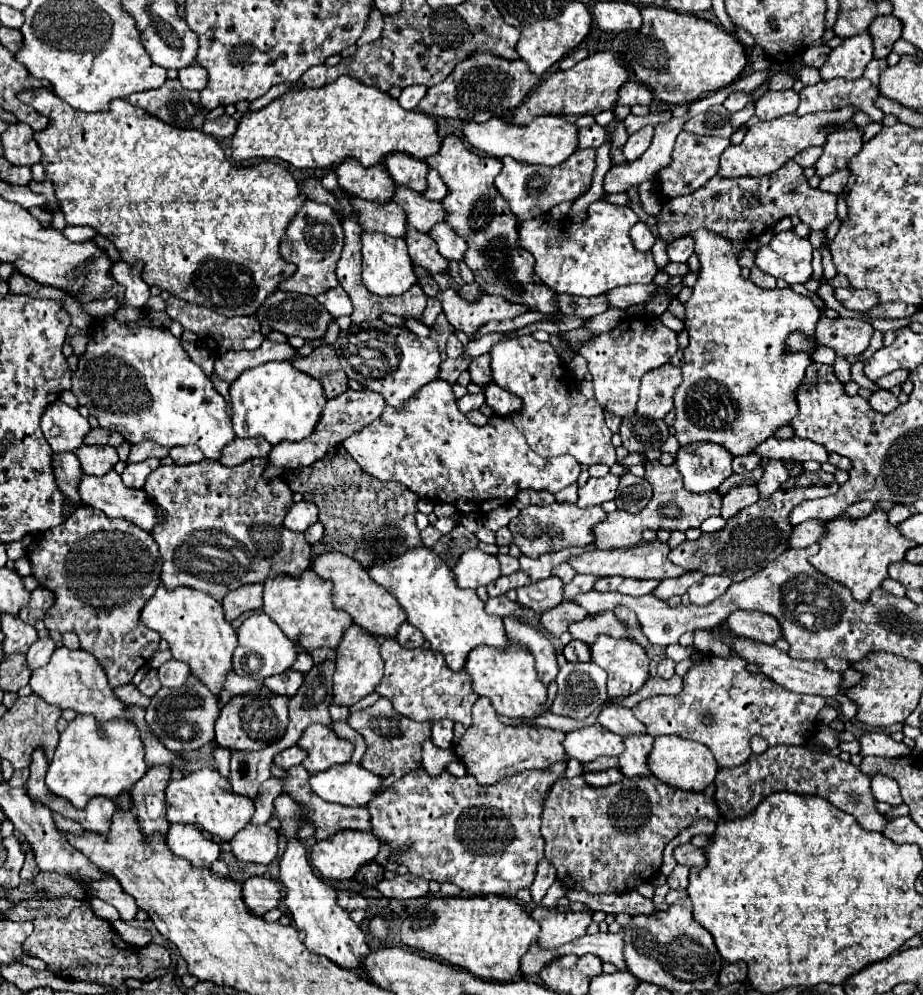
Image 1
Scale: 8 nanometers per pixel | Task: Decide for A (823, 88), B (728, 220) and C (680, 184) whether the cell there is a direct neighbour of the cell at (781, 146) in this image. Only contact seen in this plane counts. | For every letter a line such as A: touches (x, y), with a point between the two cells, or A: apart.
A: touches (826, 110)
B: touches (755, 176)
C: touches (719, 158)

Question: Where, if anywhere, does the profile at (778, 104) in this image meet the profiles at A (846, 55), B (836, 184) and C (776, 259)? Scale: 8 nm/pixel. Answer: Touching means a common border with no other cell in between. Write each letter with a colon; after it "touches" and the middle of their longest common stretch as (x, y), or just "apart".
A: apart
B: apart
C: apart

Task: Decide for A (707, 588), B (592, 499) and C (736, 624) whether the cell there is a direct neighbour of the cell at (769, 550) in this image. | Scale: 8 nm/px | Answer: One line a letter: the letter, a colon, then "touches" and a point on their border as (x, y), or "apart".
A: touches (720, 574)
B: apart
C: apart

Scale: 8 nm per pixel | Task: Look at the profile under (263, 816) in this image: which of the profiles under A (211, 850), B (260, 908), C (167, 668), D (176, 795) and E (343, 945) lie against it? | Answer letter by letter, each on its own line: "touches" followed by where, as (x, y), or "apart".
A: apart
B: apart
C: apart
D: touches (254, 811)
E: touches (273, 803)

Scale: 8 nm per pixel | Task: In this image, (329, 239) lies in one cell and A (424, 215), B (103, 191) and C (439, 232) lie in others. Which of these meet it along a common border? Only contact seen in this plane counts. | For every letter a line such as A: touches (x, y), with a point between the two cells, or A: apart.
A: apart
B: touches (280, 245)
C: apart

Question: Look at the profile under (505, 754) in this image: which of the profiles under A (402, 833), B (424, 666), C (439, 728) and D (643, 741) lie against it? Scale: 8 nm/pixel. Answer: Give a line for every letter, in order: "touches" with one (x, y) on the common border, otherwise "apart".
A: touches (512, 773)
B: touches (471, 715)
C: touches (452, 735)
D: apart

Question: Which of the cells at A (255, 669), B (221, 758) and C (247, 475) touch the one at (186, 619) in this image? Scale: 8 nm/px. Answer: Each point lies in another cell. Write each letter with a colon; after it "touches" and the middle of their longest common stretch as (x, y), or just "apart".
A: touches (234, 649)
B: apart
C: touches (191, 588)

